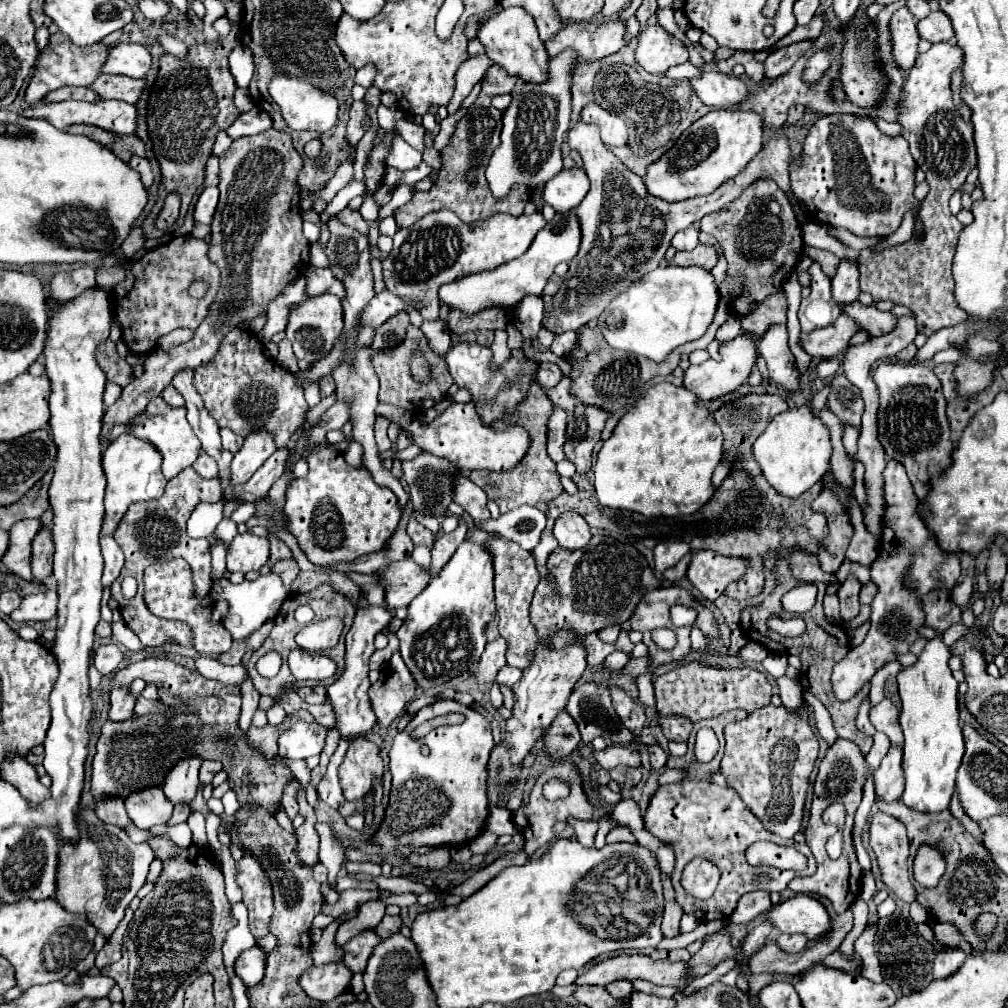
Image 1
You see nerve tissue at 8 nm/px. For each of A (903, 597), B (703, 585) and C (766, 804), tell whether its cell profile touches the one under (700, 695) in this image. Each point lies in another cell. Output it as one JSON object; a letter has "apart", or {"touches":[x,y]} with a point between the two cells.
{"A":"apart","B":"apart","C":{"touches":[758,708]}}

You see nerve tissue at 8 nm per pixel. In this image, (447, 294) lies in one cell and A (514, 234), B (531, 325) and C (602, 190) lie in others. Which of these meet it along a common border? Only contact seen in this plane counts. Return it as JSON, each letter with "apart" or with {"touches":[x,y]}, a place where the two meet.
{"A":{"touches":[490,268]},"B":{"touches":[529,295]},"C":{"touches":[581,236]}}

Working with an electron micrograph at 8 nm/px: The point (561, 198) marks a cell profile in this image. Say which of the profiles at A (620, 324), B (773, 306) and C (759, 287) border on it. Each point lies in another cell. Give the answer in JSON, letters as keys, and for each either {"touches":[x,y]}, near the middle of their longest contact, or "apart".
{"A":"apart","B":"apart","C":"apart"}

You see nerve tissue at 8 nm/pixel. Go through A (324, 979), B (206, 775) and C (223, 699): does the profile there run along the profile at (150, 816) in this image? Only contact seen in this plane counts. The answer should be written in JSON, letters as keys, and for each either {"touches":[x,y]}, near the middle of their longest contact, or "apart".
{"A":"apart","B":"apart","C":{"touches":[142,788]}}

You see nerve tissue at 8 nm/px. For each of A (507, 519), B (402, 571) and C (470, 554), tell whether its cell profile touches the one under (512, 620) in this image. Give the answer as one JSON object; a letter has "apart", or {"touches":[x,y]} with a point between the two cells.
{"A":{"touches":[516,543]},"B":"apart","C":{"touches":[493,579]}}

